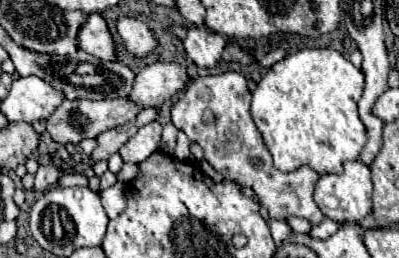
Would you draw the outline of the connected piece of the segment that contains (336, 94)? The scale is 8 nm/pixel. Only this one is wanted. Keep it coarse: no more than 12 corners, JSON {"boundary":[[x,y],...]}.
{"boundary":[[331,48],[273,64],[251,116],[277,170],[339,174],[367,142],[363,72]]}

